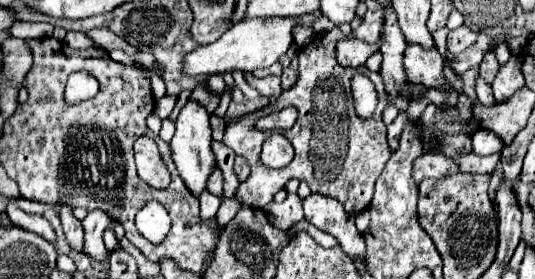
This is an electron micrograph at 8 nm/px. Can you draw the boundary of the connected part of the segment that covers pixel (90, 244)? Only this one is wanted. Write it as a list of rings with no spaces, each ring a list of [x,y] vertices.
[[[93,210],[87,214],[87,218],[81,224],[84,230],[83,250],[85,254],[99,262],[107,260],[109,252],[103,242],[103,232],[111,224],[111,218],[101,210]]]

